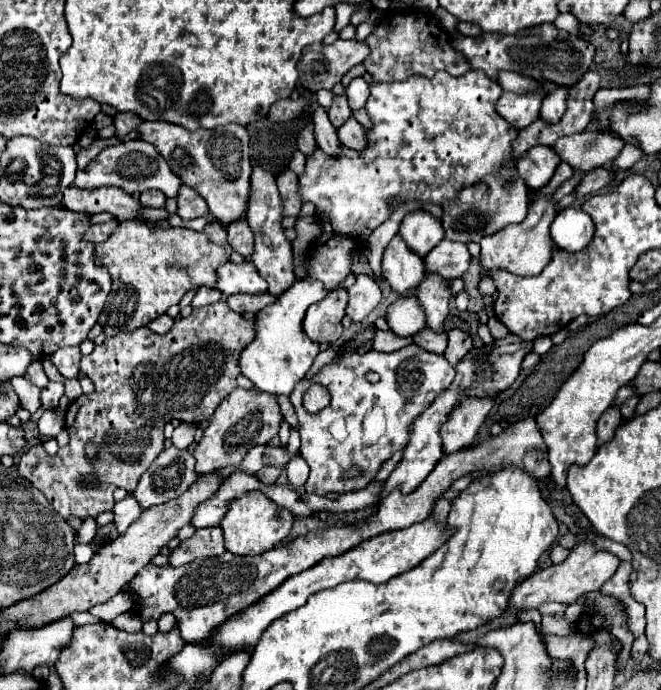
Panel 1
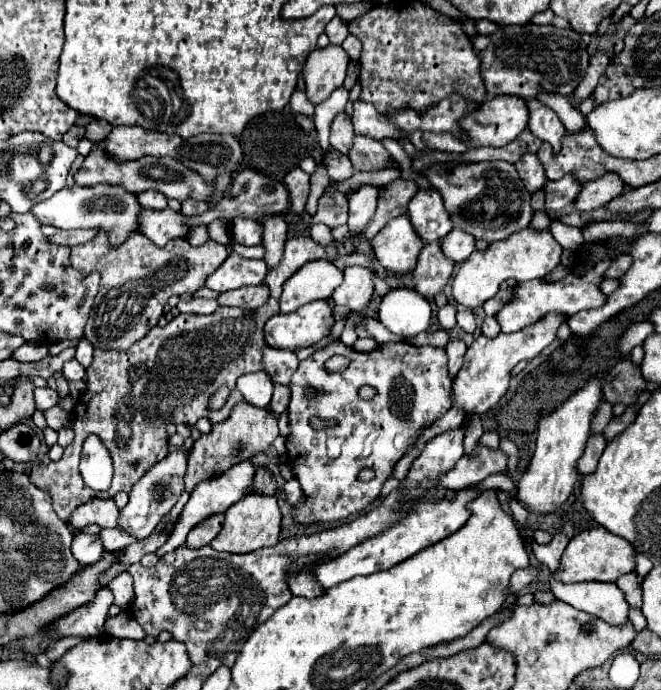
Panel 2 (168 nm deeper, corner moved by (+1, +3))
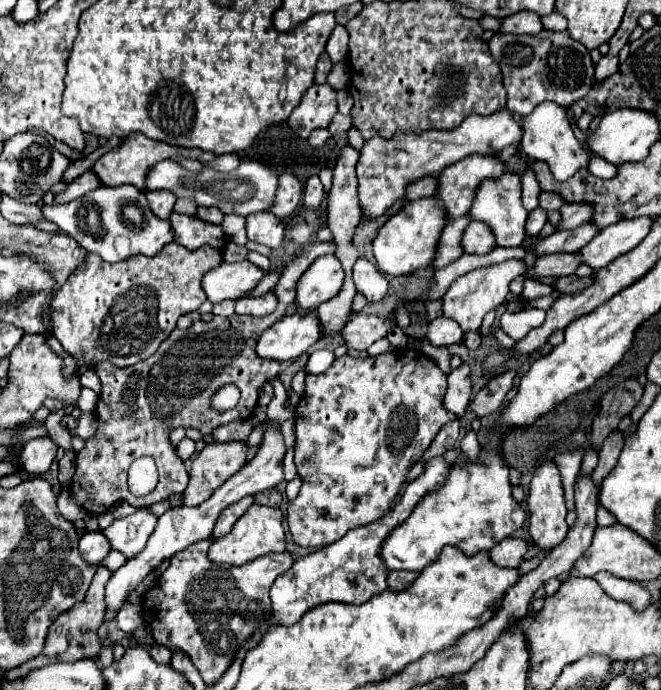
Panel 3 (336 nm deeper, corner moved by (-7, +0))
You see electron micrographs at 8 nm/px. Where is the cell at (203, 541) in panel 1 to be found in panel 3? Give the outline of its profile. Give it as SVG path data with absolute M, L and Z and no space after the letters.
M248 496L248 498L242 498L240 502L234 502L232 506L224 508L220 518L216 520L216 526L214 526L214 538L220 538L224 534L228 534L232 530L232 526L236 524L236 520L254 504L254 496Z

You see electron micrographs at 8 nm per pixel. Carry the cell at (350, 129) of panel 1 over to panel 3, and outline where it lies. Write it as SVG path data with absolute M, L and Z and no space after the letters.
M506 172L498 180L484 180L476 192L476 200L470 208L472 220L486 222L494 236L498 246L518 246L524 242L524 224L528 218L528 212L520 206L520 178L512 172Z

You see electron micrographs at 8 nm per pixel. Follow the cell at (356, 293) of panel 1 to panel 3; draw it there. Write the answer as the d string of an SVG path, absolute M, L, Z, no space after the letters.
M360 258L354 264L354 284L366 296L368 302L382 300L388 290L388 282L386 282L384 274L372 262L368 262L364 258Z

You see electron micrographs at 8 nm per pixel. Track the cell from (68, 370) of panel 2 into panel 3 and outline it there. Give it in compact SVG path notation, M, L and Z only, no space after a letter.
M88 368L84 374L80 374L80 382L82 382L84 388L90 388L90 390L94 390L96 394L100 394L100 380L98 380L98 376L96 376L94 370Z

